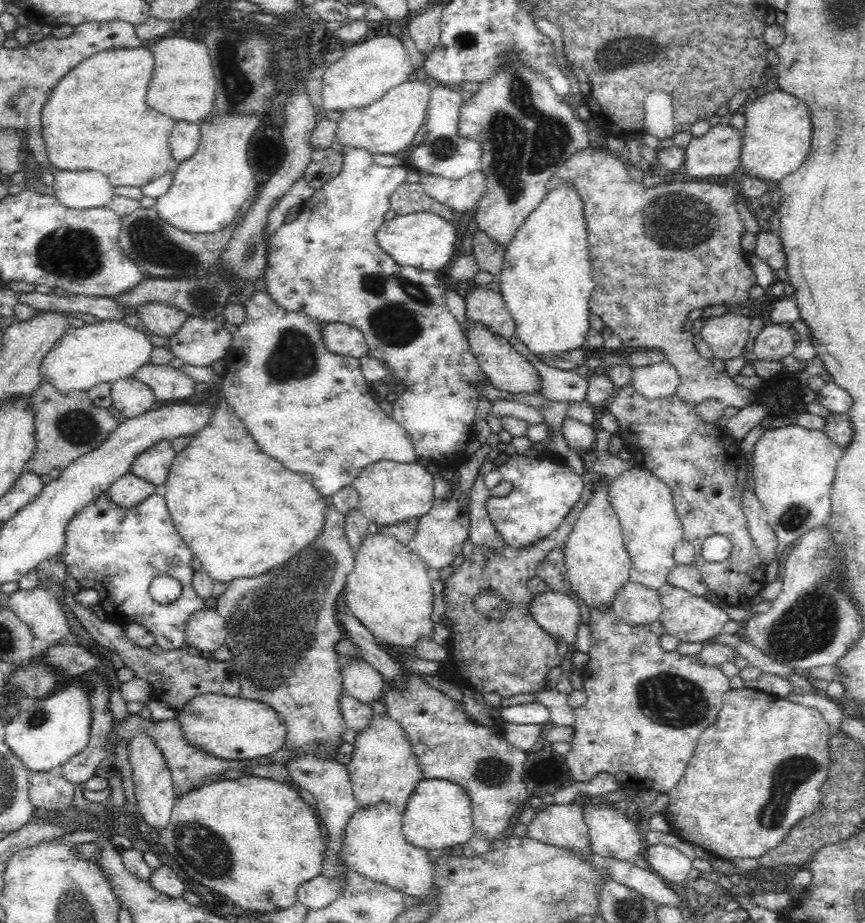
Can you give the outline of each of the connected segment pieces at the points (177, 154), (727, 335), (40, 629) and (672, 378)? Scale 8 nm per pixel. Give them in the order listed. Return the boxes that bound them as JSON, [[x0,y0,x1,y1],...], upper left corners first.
[[170,121,201,165],[700,313,750,360],[8,585,71,646],[630,360,680,400]]

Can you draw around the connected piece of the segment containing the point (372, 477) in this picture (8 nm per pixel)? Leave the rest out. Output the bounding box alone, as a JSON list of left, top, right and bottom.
[354,460,433,526]

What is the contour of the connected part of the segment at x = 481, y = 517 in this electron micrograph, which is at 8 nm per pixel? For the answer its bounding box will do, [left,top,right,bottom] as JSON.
[469,481,511,551]

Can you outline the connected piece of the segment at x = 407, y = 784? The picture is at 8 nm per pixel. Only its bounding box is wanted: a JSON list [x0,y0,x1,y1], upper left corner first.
[347,712,423,814]

